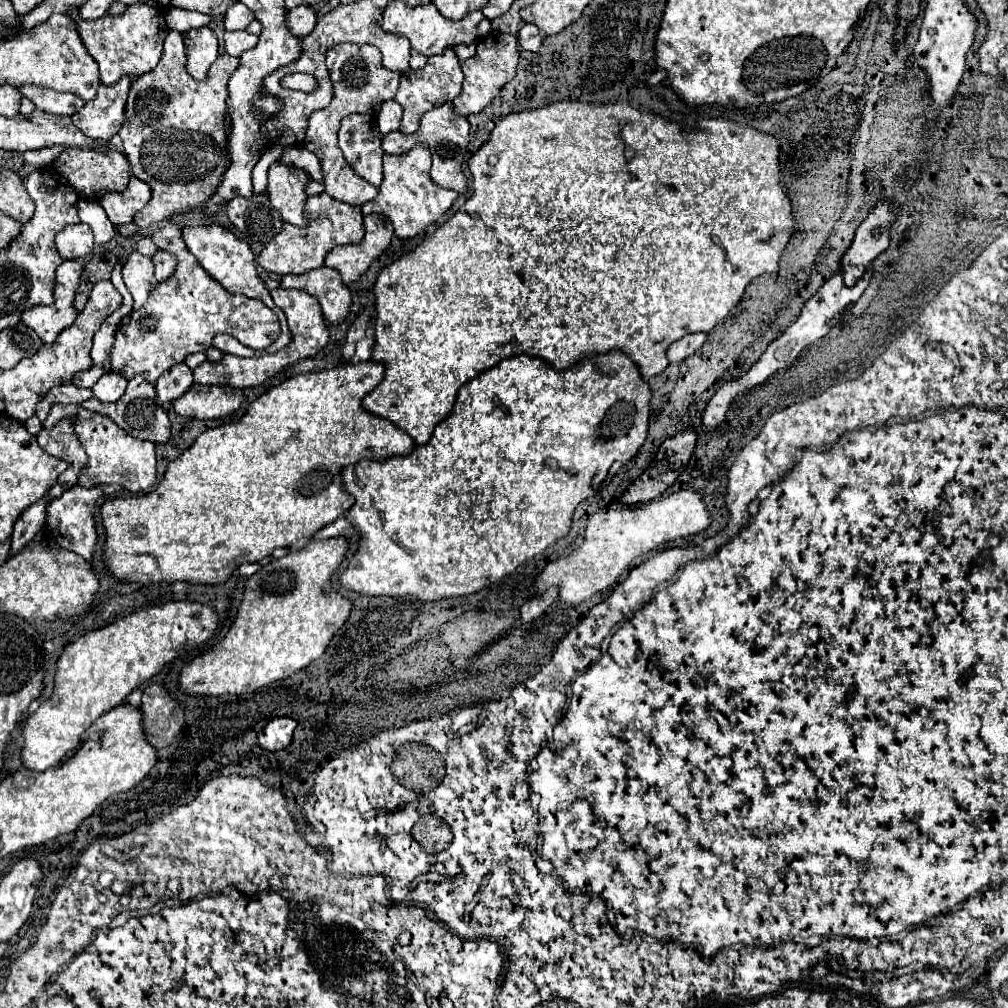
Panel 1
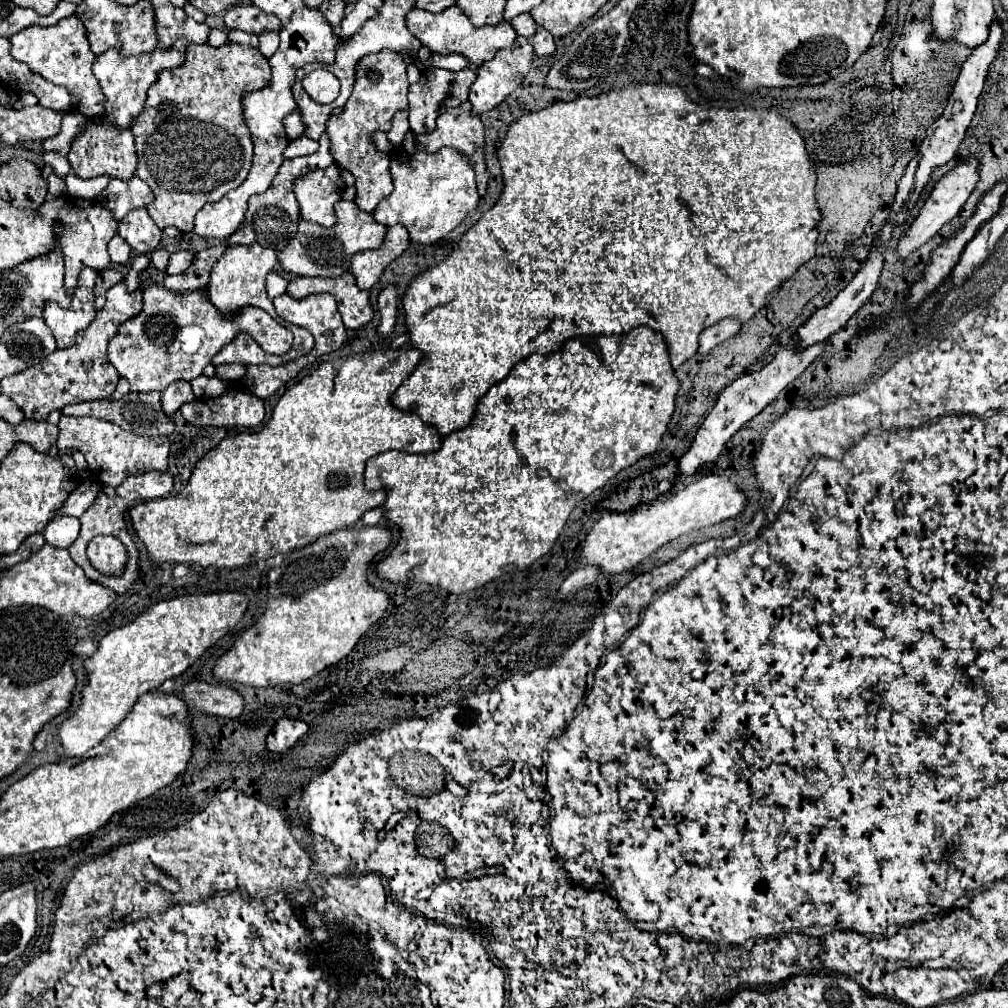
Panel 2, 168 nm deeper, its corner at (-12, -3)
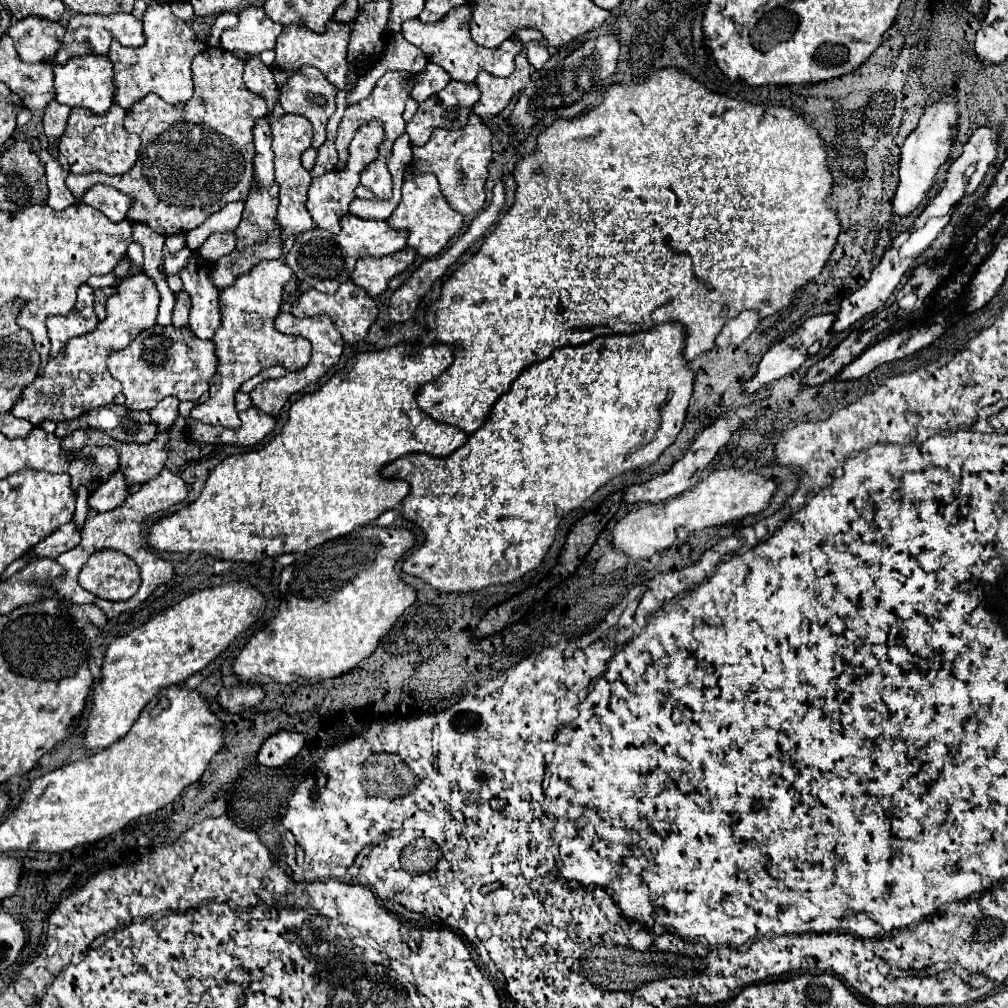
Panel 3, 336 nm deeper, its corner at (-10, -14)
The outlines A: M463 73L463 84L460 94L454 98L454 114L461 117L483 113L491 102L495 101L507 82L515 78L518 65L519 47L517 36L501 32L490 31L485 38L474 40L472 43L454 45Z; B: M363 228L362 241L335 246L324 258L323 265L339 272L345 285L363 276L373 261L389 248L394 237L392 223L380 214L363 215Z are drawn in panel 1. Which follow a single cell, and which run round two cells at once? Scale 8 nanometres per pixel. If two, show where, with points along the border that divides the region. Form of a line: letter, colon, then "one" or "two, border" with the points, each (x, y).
A: two, border (479, 39), (475, 52), (470, 57), (464, 58), (461, 61)
B: one

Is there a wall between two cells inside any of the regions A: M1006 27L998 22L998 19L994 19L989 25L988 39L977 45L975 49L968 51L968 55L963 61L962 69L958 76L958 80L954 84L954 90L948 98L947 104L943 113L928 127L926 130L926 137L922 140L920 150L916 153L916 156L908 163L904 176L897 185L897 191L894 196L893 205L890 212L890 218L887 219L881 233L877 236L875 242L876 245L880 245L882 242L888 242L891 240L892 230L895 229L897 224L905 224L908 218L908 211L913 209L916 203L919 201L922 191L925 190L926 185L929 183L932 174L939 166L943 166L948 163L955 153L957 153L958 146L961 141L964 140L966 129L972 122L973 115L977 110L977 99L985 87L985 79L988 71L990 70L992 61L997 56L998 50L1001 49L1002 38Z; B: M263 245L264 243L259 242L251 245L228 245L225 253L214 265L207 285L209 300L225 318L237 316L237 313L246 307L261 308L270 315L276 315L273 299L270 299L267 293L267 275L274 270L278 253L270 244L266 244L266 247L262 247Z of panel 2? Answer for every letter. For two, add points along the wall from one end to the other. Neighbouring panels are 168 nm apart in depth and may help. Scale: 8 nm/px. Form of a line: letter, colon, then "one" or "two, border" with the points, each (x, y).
A: one
B: one

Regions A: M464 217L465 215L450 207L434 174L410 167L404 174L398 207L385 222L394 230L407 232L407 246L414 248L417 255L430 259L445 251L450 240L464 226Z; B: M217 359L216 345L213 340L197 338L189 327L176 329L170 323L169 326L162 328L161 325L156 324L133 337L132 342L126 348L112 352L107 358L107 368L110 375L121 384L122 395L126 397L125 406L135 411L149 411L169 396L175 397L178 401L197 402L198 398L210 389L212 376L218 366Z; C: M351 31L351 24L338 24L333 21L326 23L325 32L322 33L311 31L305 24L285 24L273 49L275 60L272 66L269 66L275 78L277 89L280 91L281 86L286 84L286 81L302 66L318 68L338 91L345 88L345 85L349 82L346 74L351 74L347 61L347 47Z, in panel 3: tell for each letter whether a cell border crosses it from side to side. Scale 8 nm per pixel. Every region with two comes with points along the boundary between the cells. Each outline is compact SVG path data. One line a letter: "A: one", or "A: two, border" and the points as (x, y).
A: one
B: one
C: one

